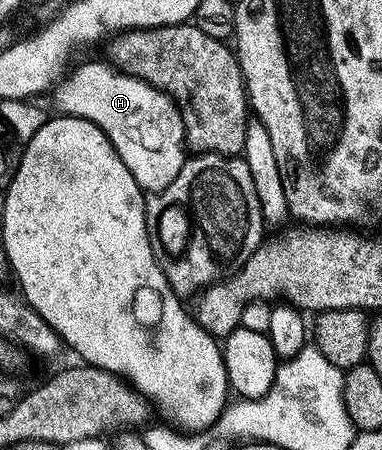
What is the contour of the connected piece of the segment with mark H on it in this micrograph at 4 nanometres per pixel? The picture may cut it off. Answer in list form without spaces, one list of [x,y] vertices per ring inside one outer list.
[[[99,60],[99,62],[86,62],[83,66],[71,69],[66,77],[54,87],[52,97],[54,97],[54,106],[58,109],[55,111],[59,115],[83,118],[102,129],[104,136],[108,136],[112,148],[116,148],[120,160],[124,160],[128,172],[132,172],[136,184],[142,191],[157,192],[168,188],[168,184],[176,180],[180,168],[187,160],[188,147],[182,113],[178,111],[178,106],[170,95],[162,90],[154,89],[144,80],[115,70],[105,60]]]

